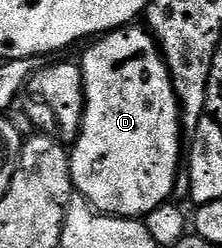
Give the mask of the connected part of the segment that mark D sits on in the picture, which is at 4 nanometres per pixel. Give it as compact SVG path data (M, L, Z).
M130 24L122 26L119 30L110 30L100 35L96 40L90 41L86 46L89 47L86 48L85 55L79 58L81 75L85 85L85 111L81 117L81 130L77 134L76 142L72 143L69 156L73 189L99 214L113 214L117 218L135 218L141 220L148 216L155 208L166 205L174 197L173 186L176 184L179 167L183 162L181 113L177 111L177 97L173 91L169 69L165 67L165 60L161 57L160 50L157 49L157 42L153 39L153 35L141 24Z

